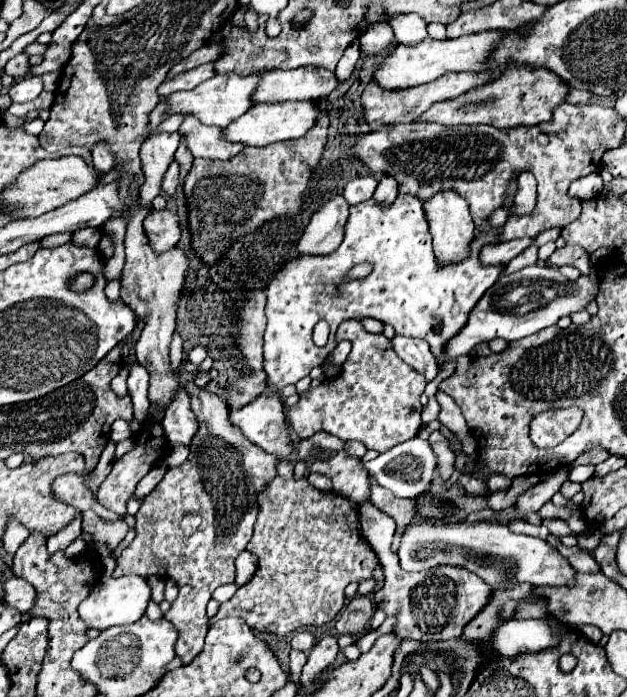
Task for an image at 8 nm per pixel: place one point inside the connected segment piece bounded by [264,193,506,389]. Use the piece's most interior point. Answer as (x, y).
(396, 240)

